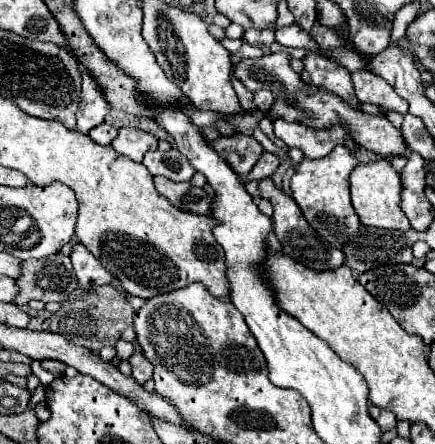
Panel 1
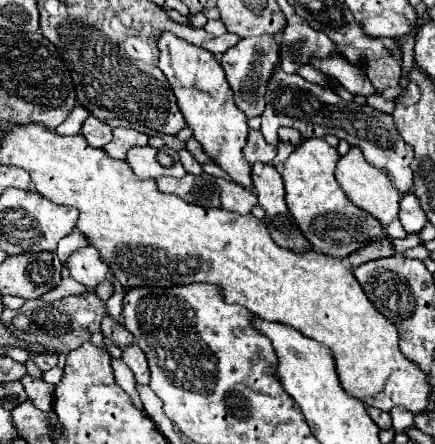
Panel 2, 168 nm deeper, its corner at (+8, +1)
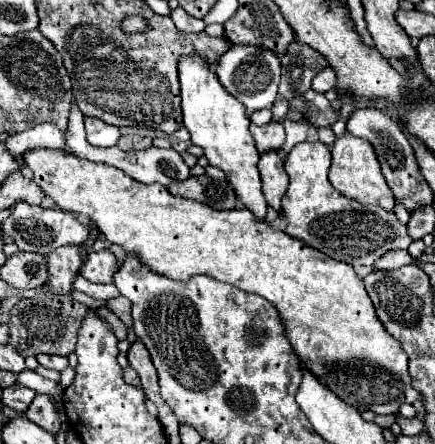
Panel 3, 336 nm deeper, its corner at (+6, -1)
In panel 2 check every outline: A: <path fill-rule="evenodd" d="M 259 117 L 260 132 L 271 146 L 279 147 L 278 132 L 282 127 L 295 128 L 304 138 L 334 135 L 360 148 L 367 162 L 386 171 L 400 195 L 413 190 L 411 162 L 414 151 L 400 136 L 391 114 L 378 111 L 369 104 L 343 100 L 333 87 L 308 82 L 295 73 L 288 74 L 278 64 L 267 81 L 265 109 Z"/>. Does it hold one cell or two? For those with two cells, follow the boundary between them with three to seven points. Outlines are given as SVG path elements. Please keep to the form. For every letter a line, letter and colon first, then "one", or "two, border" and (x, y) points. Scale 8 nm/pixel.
A: one

